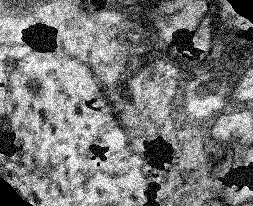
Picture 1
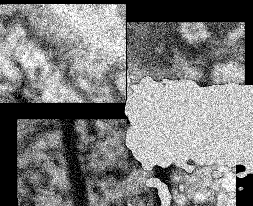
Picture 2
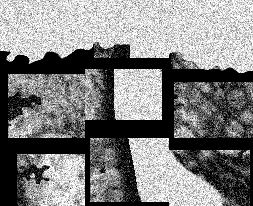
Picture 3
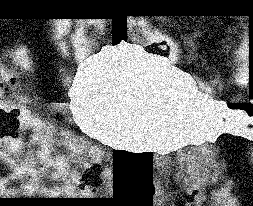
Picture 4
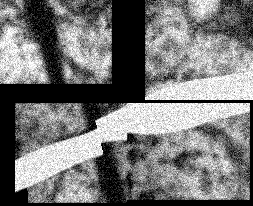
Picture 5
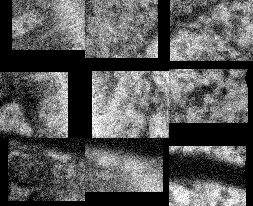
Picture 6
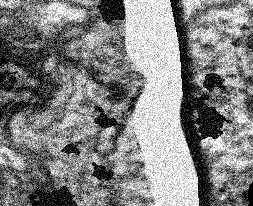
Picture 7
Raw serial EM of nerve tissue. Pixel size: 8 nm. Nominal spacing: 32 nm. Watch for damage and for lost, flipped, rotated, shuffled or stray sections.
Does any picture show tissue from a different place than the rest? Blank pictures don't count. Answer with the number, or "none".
3

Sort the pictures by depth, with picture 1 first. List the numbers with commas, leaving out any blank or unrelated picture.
1, 6, 4, 2, 5, 7

